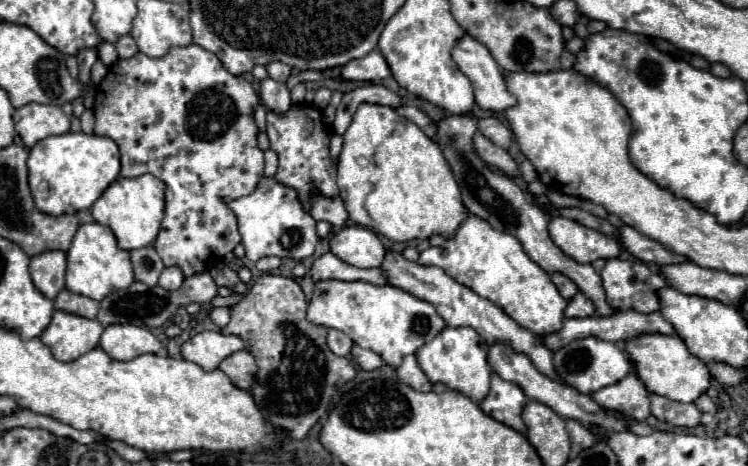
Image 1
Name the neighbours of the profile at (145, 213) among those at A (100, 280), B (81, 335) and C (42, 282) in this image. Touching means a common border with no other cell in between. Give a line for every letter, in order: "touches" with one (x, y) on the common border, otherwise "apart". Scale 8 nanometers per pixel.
A: touches (113, 234)
B: apart
C: apart

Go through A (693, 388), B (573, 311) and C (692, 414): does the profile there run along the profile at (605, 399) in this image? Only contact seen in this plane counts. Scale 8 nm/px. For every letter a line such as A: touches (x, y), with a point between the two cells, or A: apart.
A: touches (641, 381)
B: apart
C: touches (649, 403)

